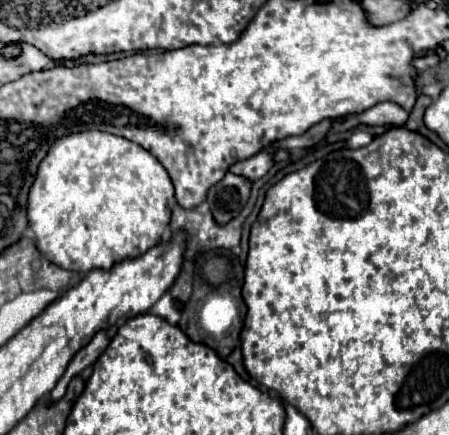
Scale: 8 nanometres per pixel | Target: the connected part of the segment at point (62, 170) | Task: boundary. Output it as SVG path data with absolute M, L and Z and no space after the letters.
M84 130L84 132L76 132L76 134L68 134L58 138L46 152L44 160L38 164L38 172L34 178L34 184L30 186L28 192L28 226L34 230L36 234L36 248L54 264L72 270L72 272L90 272L94 268L102 268L108 270L110 266L114 266L114 262L126 260L126 258L136 258L140 254L144 254L146 250L150 250L152 246L156 246L162 238L162 232L166 230L166 226L170 224L170 214L172 214L172 206L176 204L174 200L174 186L170 182L168 172L164 170L164 166L142 146L138 146L136 142L130 142L122 136L114 136L108 132L100 132L100 130Z

